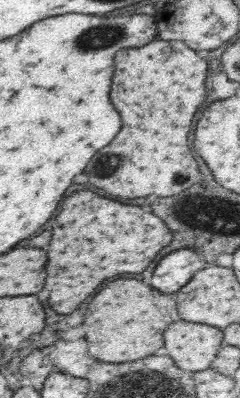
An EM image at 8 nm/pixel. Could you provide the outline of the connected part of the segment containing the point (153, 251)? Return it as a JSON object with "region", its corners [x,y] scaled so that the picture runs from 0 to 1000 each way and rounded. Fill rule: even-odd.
{"region":[[[317,480],[275,495],[233,560],[200,616],[192,726],[208,731],[217,776],[258,791],[308,786],[442,701],[500,686],[592,686],[667,626],[717,606],[708,575],[650,540],[608,535],[575,515],[517,515],[383,480]]]}

